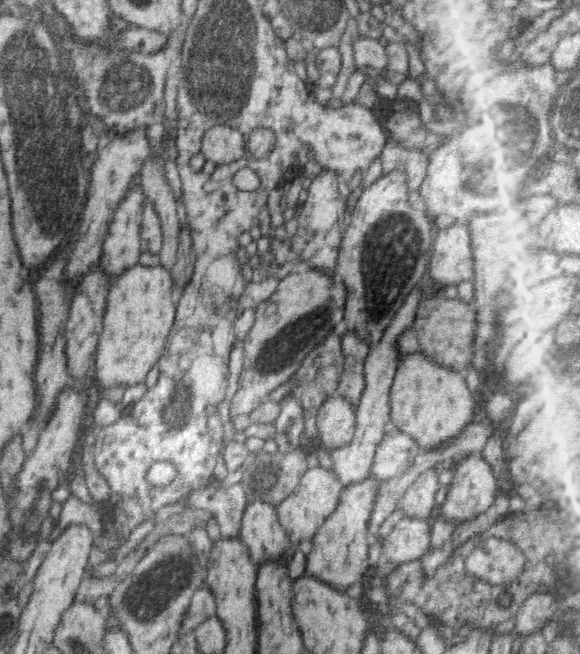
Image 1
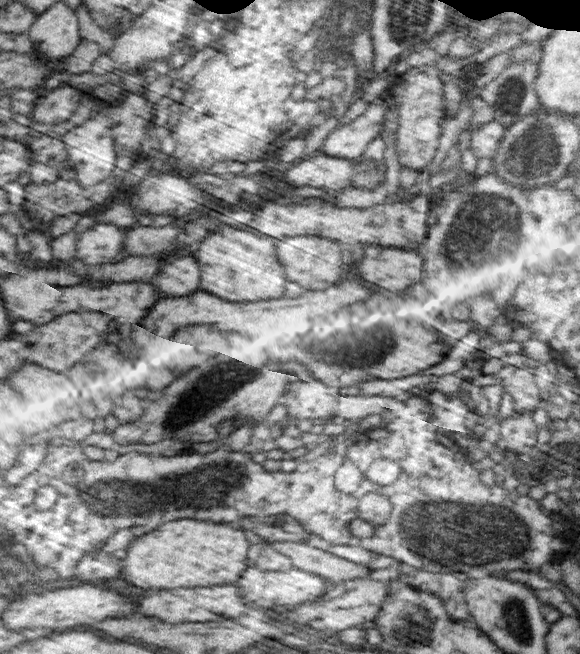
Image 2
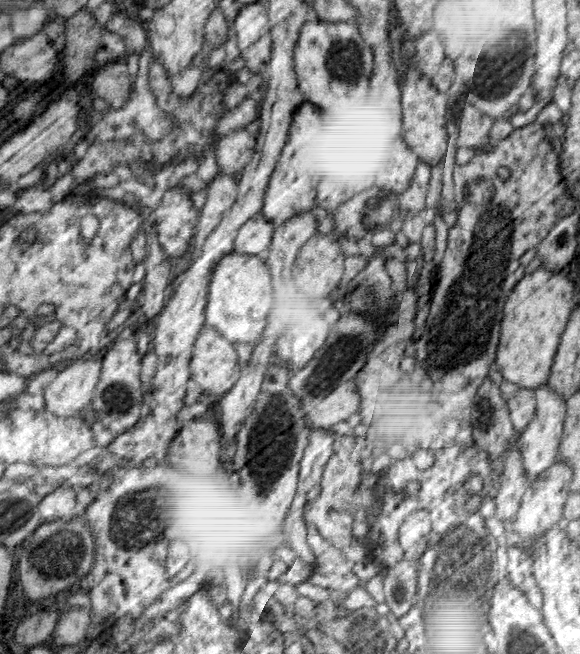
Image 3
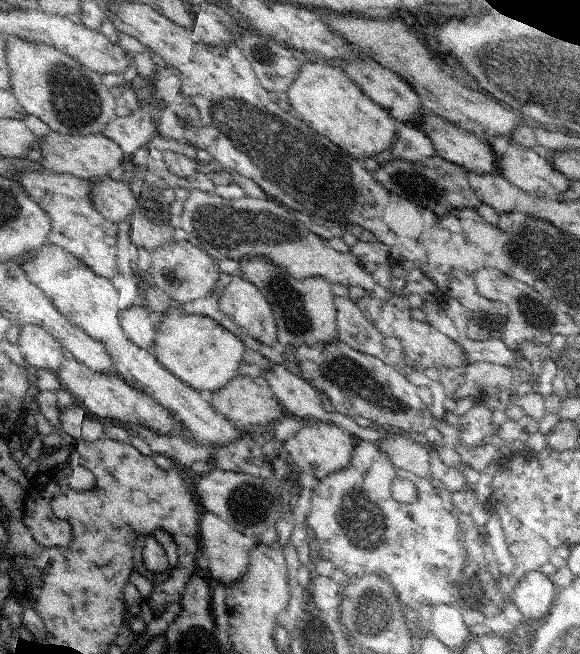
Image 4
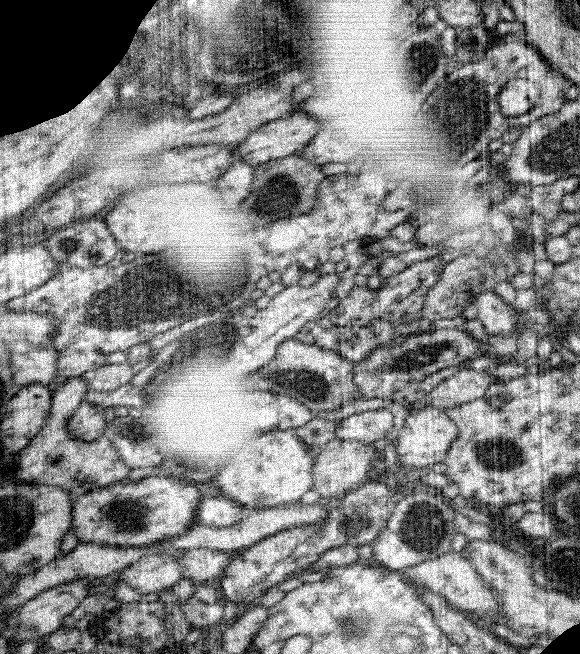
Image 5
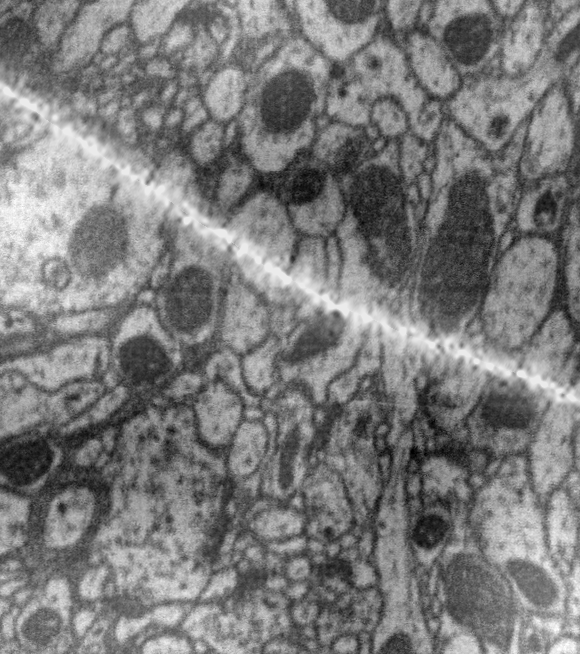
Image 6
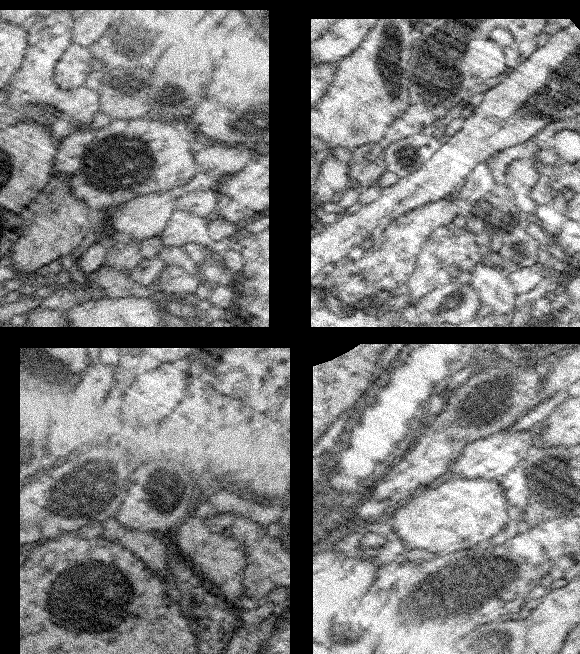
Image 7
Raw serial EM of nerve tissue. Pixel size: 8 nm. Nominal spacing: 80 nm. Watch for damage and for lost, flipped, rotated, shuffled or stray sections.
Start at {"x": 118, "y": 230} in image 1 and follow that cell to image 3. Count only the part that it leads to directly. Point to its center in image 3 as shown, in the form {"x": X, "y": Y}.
{"x": 540, "y": 442}

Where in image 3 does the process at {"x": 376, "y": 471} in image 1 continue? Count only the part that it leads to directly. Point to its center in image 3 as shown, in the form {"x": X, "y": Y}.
{"x": 255, "y": 238}

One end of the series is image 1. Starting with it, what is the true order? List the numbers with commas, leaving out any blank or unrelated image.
1, 2, 3, 4, 5, 6, 7

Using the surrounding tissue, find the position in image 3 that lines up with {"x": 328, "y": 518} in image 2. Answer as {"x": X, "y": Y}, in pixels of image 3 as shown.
{"x": 470, "y": 449}

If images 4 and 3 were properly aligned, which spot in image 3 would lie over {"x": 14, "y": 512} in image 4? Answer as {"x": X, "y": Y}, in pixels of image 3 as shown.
{"x": 68, "y": 184}

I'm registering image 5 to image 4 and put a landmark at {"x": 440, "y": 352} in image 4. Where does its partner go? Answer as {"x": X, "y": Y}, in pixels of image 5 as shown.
{"x": 412, "y": 288}

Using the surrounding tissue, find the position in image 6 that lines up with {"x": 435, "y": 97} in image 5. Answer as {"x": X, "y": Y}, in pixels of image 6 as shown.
{"x": 506, "y": 588}

